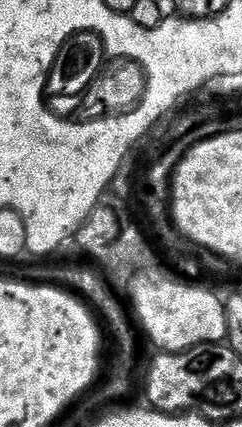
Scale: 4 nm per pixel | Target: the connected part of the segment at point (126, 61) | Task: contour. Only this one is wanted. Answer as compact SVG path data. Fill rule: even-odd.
M90 36L86 46L74 42L66 46L66 50L56 58L56 72L50 72L50 78L44 84L48 86L42 90L46 92L50 112L60 114L72 133L105 123L106 119L132 117L149 95L150 74L145 64L133 61L125 54L110 52L106 42ZM59 84L62 84L62 92L59 92Z

